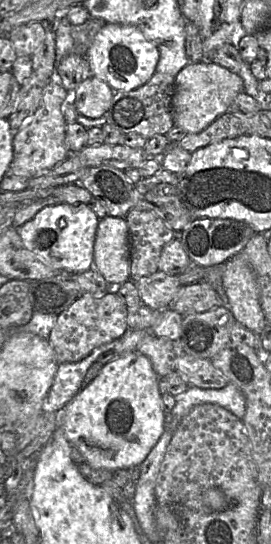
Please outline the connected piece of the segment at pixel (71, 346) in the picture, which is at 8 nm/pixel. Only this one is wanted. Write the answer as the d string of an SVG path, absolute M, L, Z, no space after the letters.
M116 292L93 295L83 293L66 310L58 314L49 341L59 363L78 362L95 348L121 338L128 330L128 307Z

